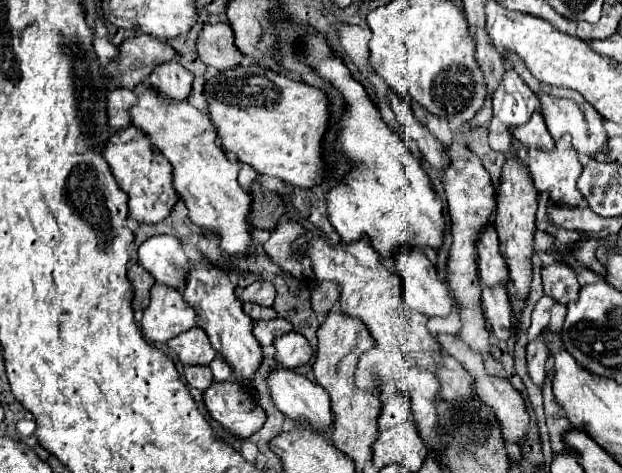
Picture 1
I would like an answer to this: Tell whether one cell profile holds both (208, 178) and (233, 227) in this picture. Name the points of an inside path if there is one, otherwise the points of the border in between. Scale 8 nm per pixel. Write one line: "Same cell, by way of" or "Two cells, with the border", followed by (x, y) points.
Same cell, by way of (224, 203)

